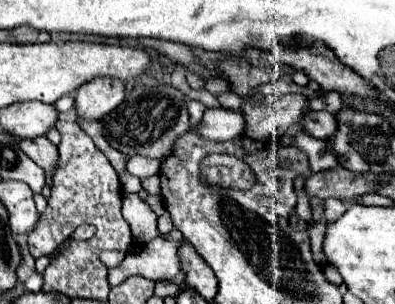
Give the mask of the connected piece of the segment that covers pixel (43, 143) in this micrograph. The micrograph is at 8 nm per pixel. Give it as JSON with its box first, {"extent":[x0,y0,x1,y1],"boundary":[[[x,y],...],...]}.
{"extent":[20,137,58,175],"boundary":[[[36,137],[36,139],[22,139],[20,149],[34,161],[38,163],[48,175],[52,173],[52,167],[56,165],[58,159],[58,149],[52,145],[46,137]]]}

